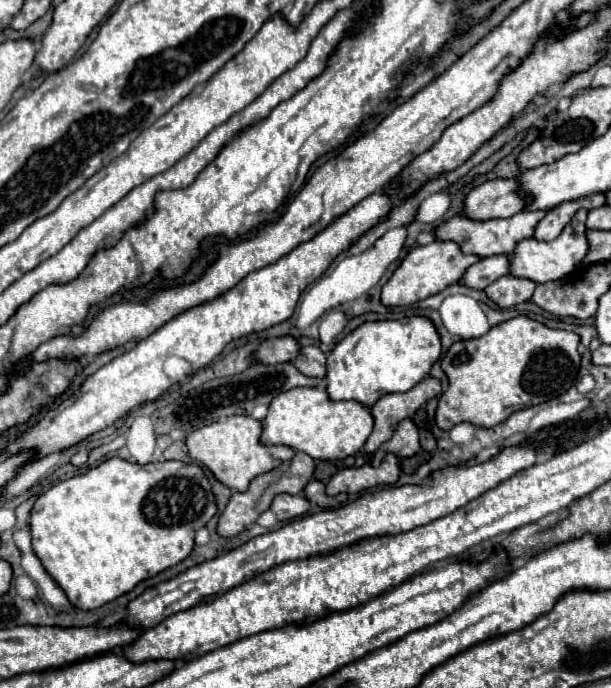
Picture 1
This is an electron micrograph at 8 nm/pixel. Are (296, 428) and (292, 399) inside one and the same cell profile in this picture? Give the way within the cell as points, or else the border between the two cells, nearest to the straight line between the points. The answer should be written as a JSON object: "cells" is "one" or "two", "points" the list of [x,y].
{"cells":"one","points":[[293,414]]}

